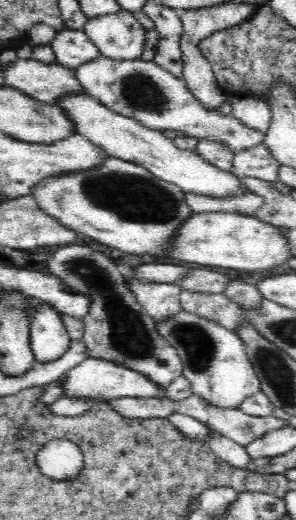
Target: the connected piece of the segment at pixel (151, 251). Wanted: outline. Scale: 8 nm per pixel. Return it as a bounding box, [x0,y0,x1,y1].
[30,156,193,259]

